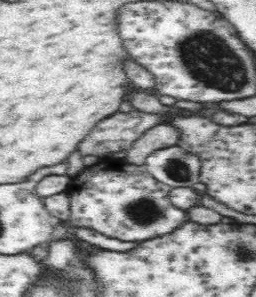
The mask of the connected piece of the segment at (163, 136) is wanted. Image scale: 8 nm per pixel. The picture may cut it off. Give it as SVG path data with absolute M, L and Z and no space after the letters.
M171 122L157 124L146 129L136 139L127 151L126 159L133 164L143 165L146 155L149 155L155 148L177 146L181 141L181 129L173 126Z

